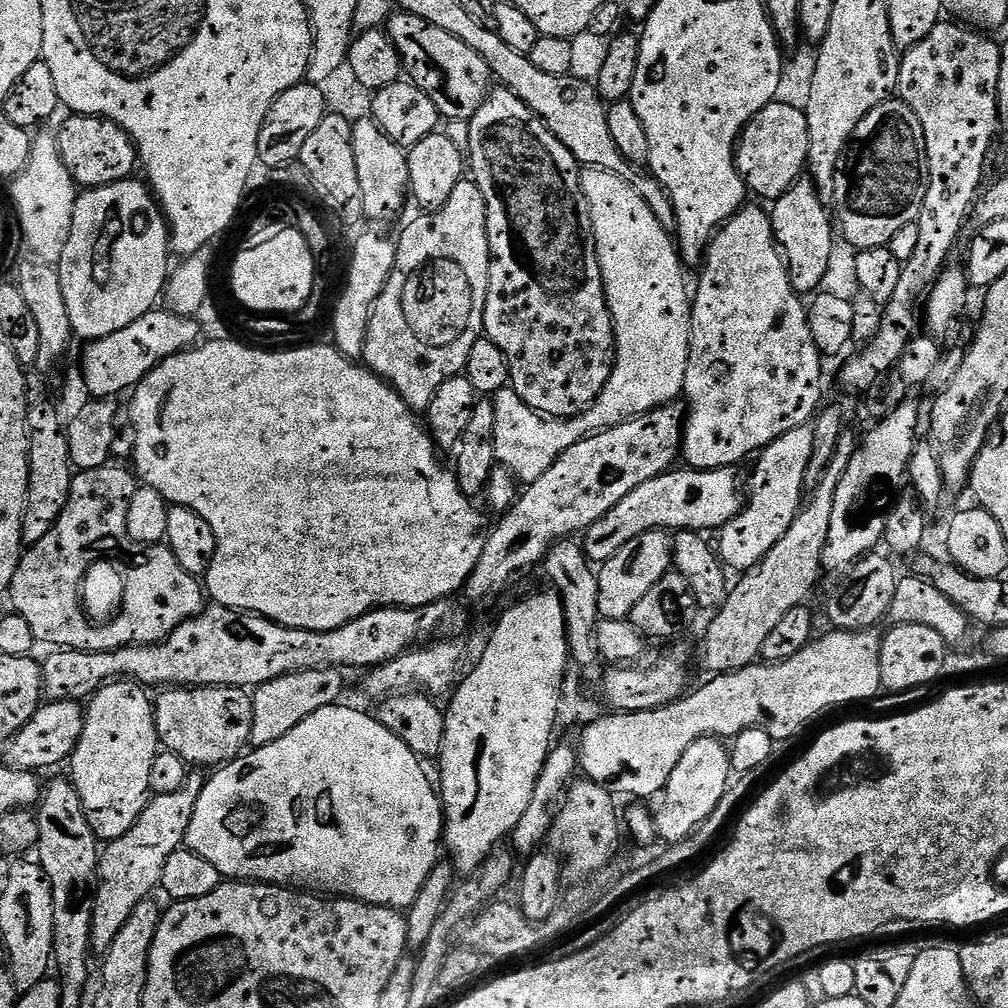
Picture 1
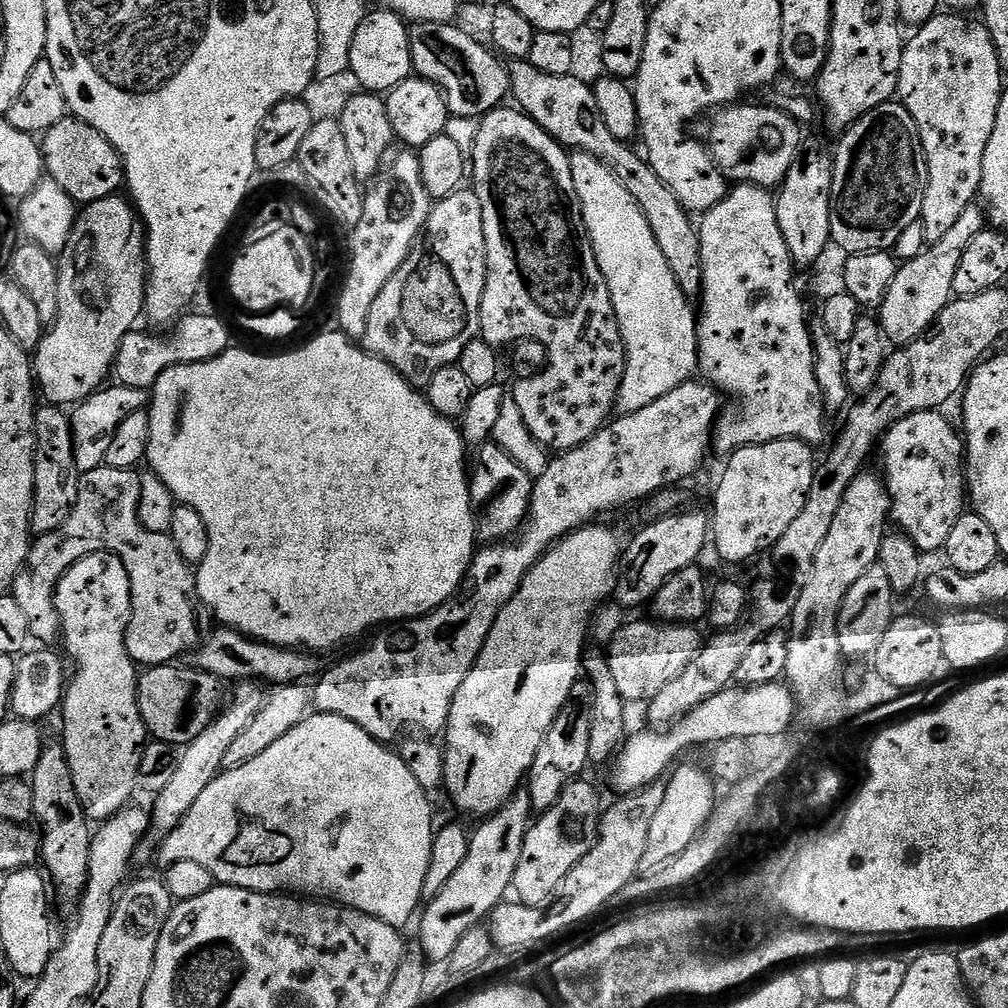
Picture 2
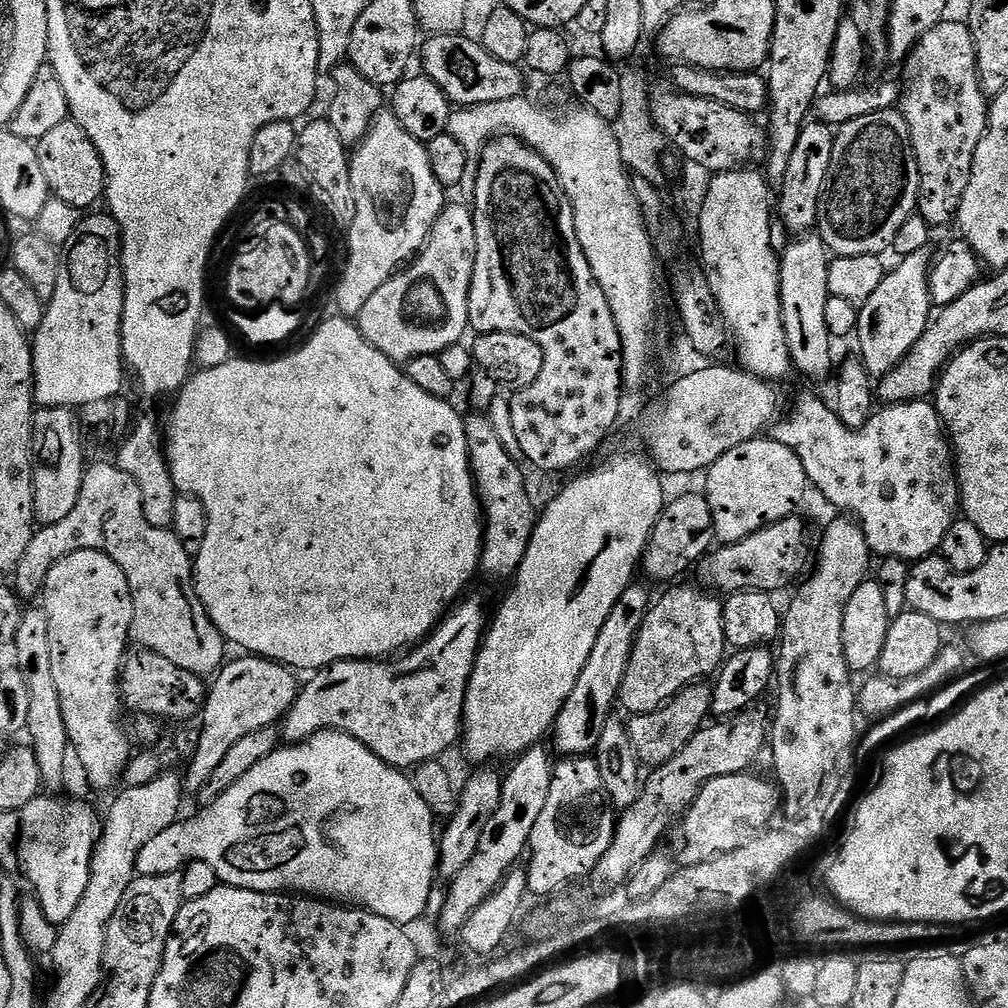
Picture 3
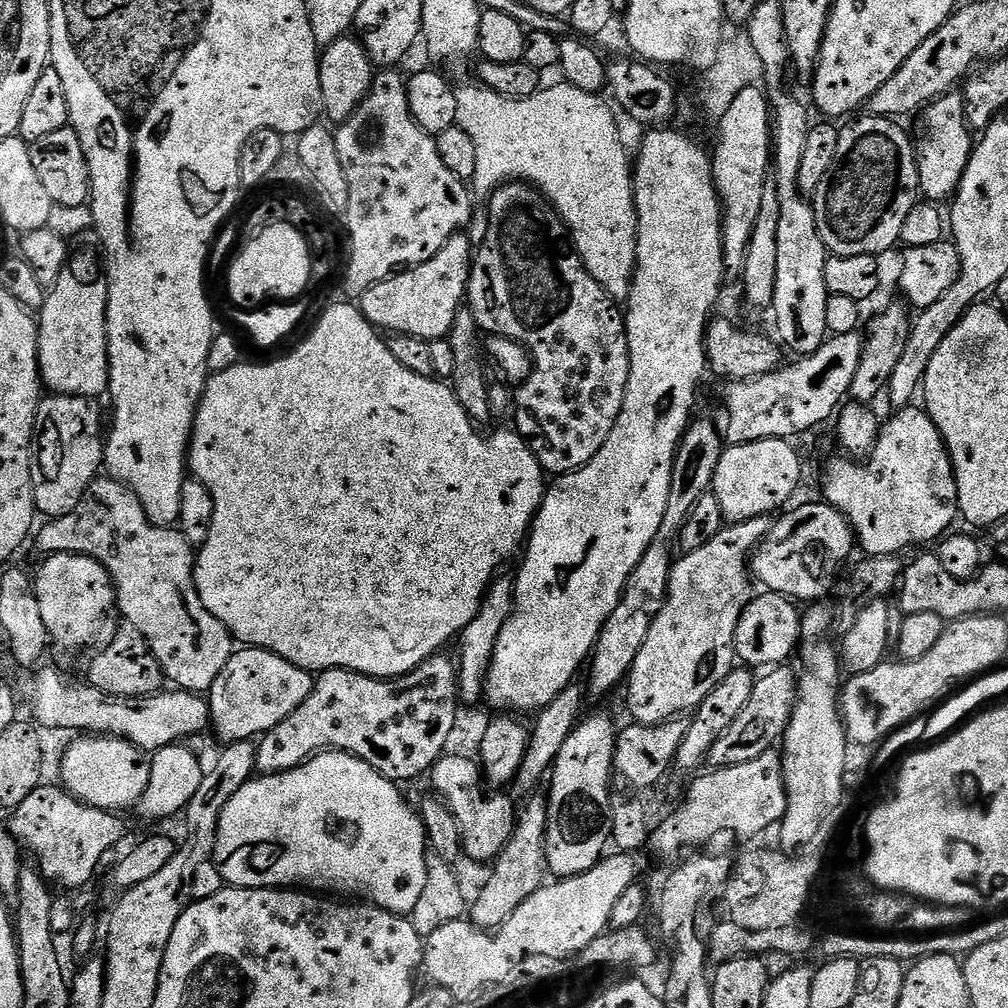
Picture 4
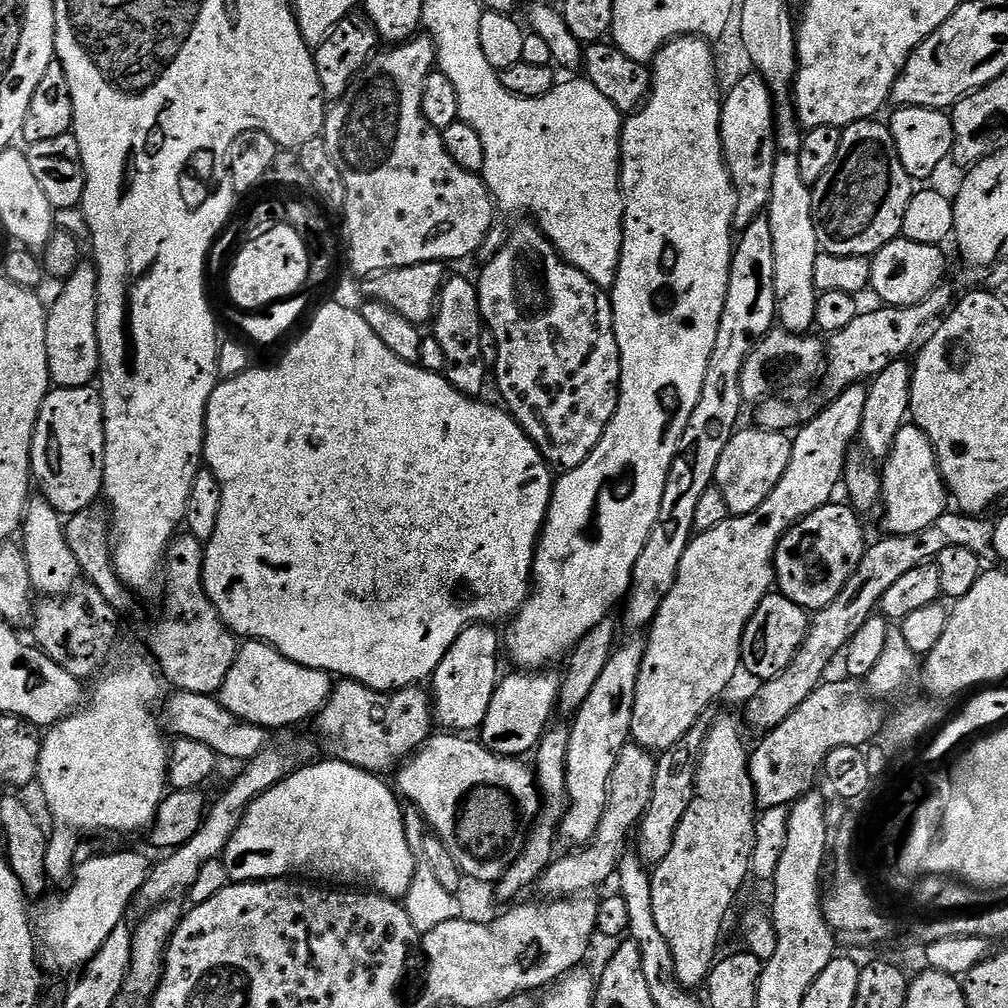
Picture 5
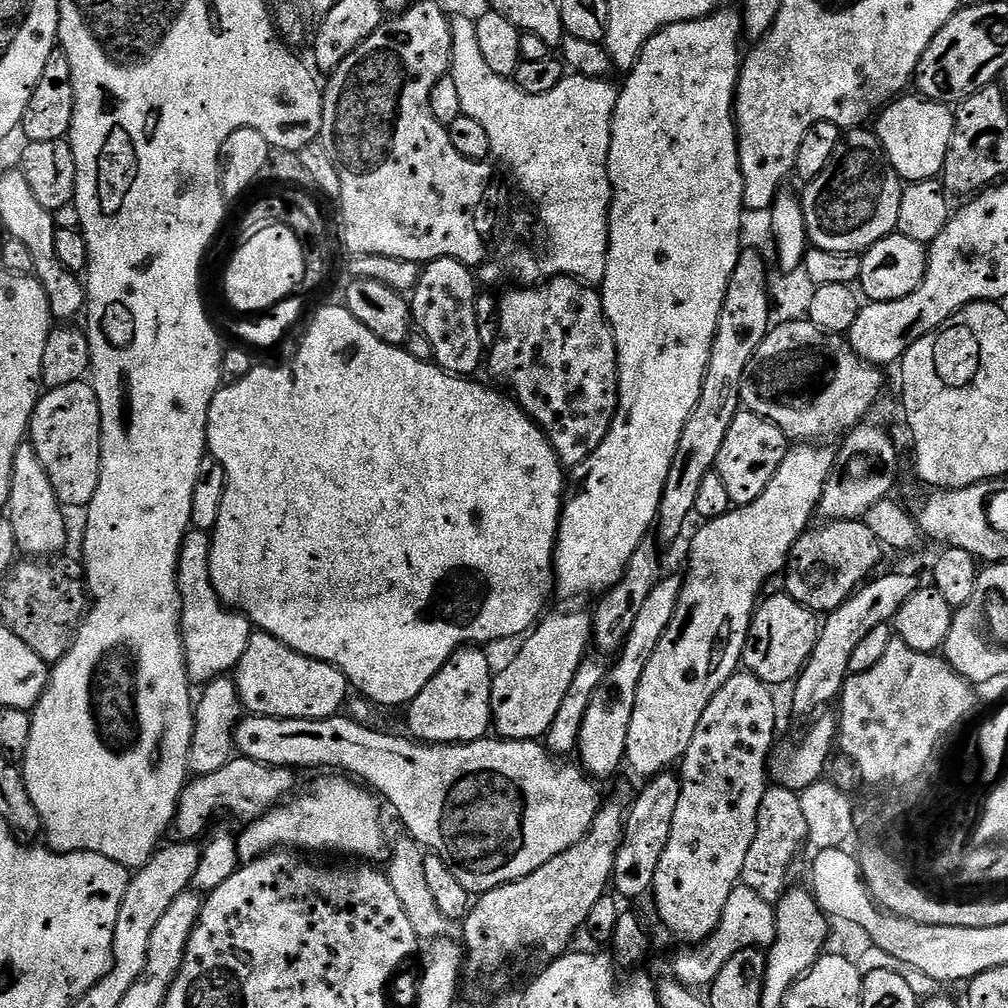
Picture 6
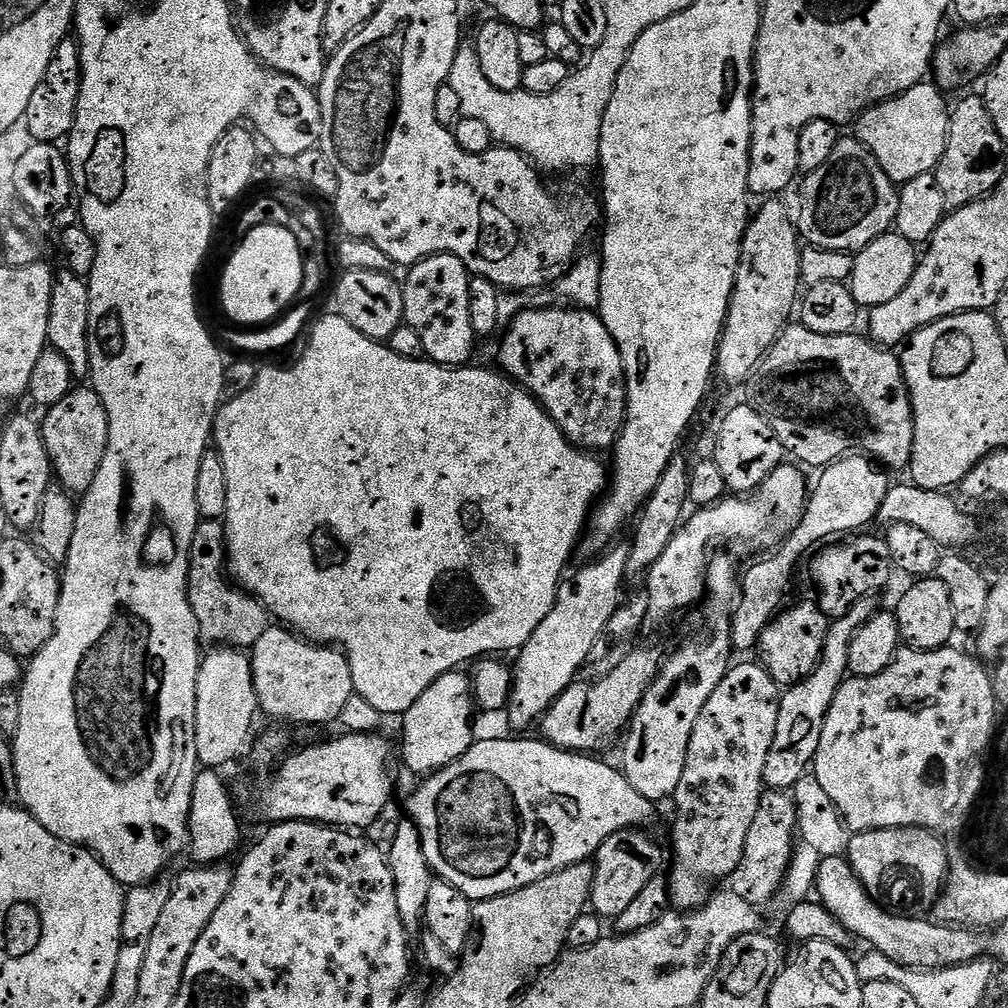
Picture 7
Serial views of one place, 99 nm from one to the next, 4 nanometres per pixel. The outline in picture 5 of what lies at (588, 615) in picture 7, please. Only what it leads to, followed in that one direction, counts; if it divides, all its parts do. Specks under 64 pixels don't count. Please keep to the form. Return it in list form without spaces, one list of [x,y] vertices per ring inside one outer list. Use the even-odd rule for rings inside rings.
[[[516,670],[513,676],[505,675],[500,685],[494,690],[494,698],[490,698],[490,710],[486,710],[484,724],[478,730],[478,739],[485,748],[489,748],[499,756],[524,758],[535,749],[536,743],[542,739],[553,723],[552,711],[555,713],[560,698],[561,673],[554,670]]]

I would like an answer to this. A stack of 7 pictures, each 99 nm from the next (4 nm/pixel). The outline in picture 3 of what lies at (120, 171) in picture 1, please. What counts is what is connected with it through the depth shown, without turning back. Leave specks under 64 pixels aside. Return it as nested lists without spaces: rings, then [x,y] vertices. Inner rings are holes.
[[[69,118],[46,133],[46,138],[35,141],[38,163],[42,166],[42,174],[48,183],[48,191],[53,197],[66,206],[74,206],[81,210],[92,210],[96,203],[101,203],[106,192],[106,177],[104,163],[86,130]]]

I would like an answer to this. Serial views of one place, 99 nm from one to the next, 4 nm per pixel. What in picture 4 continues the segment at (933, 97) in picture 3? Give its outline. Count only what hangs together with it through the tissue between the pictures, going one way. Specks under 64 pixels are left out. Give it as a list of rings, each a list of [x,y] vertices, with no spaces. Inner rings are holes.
[[[952,90],[928,104],[923,109],[922,116],[924,137],[918,140],[916,154],[920,196],[928,202],[948,202],[960,188],[974,147],[974,132],[969,128],[968,119],[964,116],[964,97],[959,91]]]

